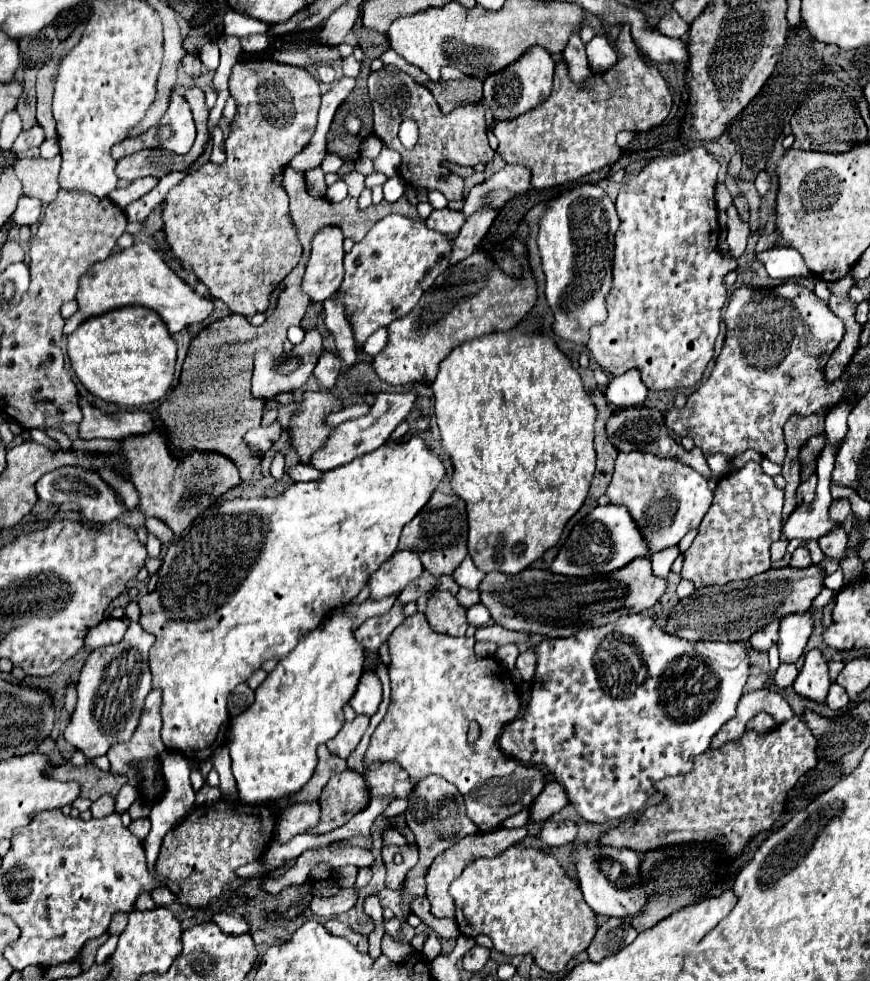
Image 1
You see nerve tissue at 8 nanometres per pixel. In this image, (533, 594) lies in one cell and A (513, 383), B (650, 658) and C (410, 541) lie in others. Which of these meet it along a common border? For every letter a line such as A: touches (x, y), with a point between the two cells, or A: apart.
A: touches (506, 572)
B: touches (595, 626)
C: apart

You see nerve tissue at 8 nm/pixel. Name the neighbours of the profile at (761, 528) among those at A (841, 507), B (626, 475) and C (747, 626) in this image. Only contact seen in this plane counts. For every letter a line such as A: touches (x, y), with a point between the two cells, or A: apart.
A: apart
B: touches (708, 509)
C: touches (733, 581)

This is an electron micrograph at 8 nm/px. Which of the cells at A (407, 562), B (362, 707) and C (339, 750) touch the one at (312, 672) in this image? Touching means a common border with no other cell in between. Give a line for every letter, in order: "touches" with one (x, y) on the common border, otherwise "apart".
A: touches (381, 599)
B: touches (356, 685)
C: touches (336, 734)

